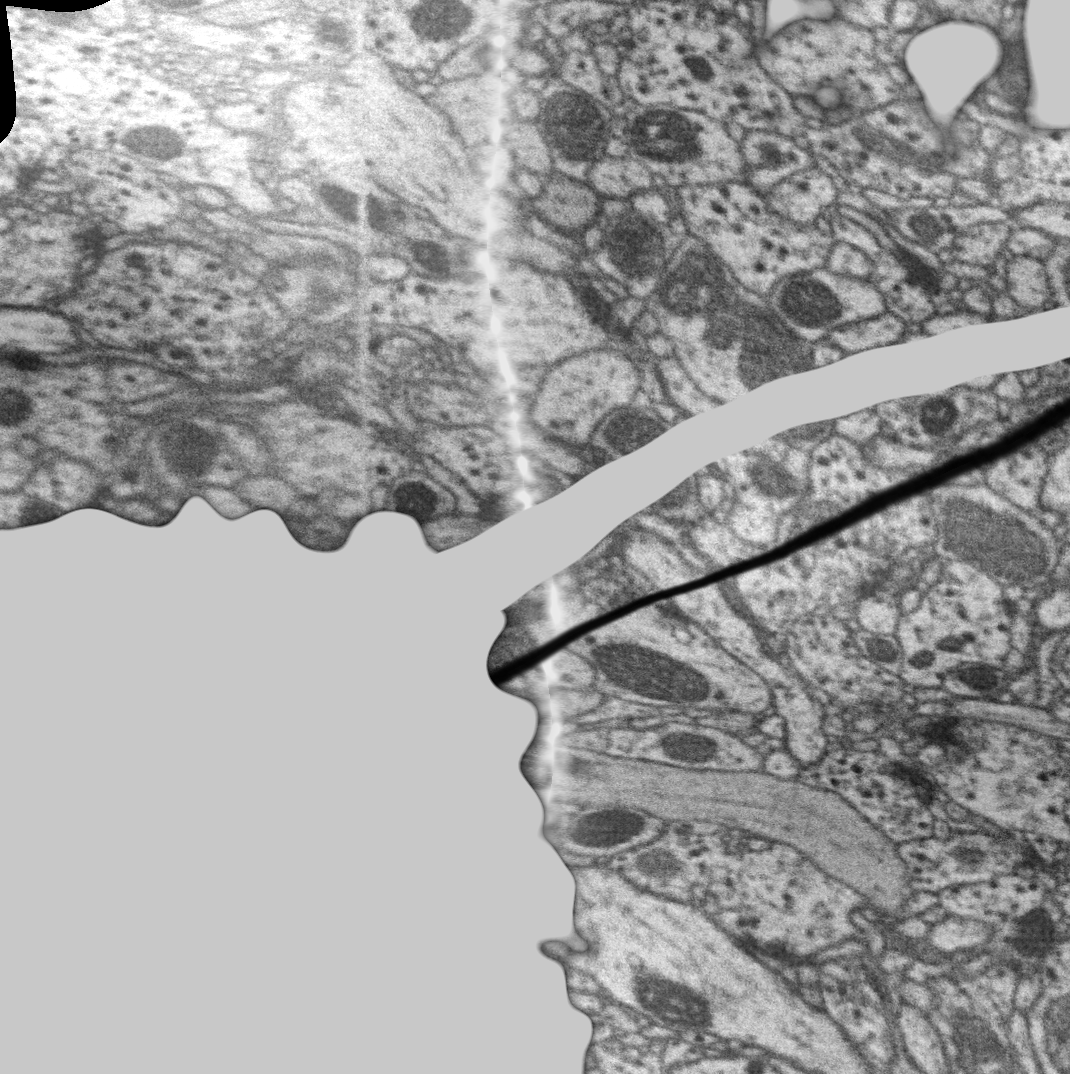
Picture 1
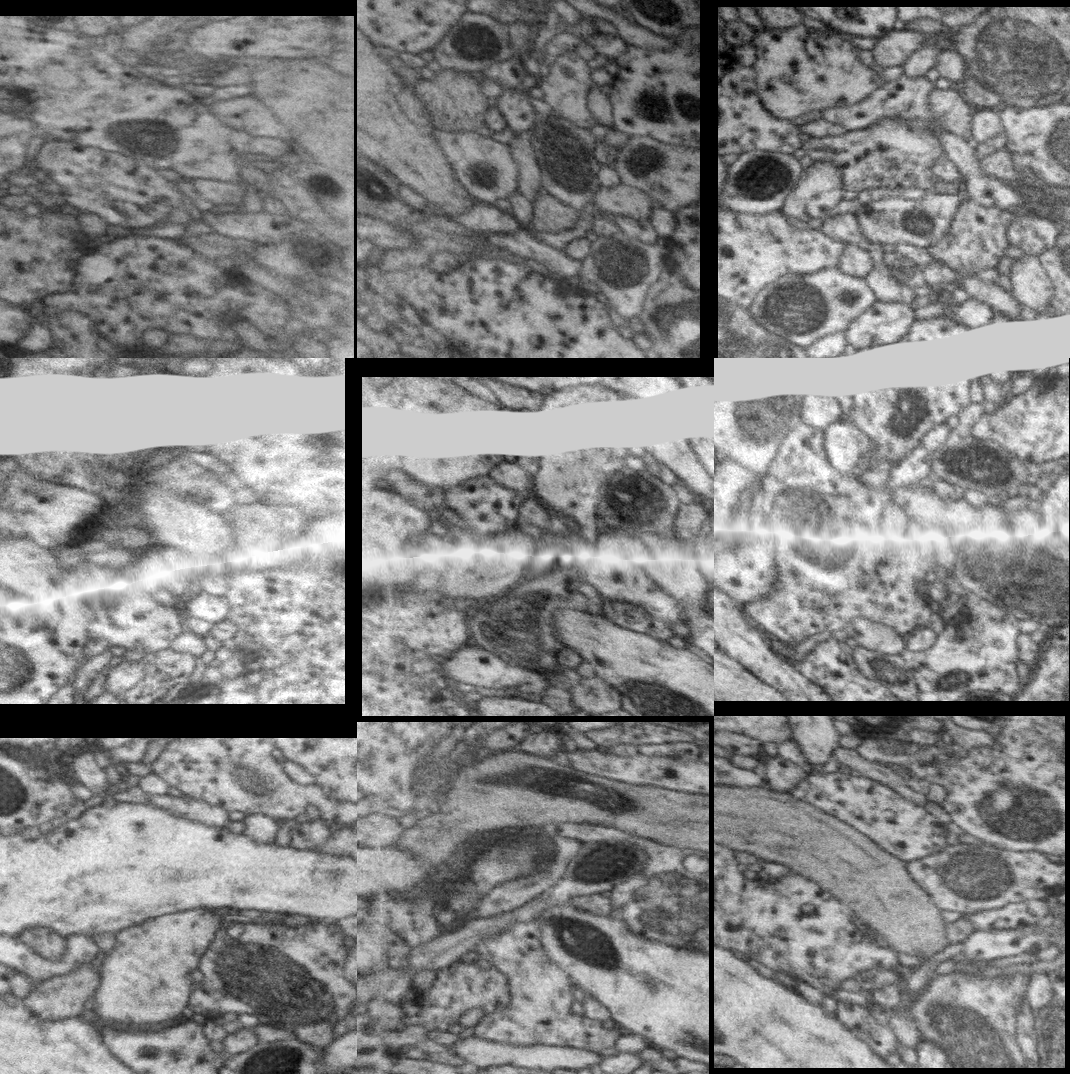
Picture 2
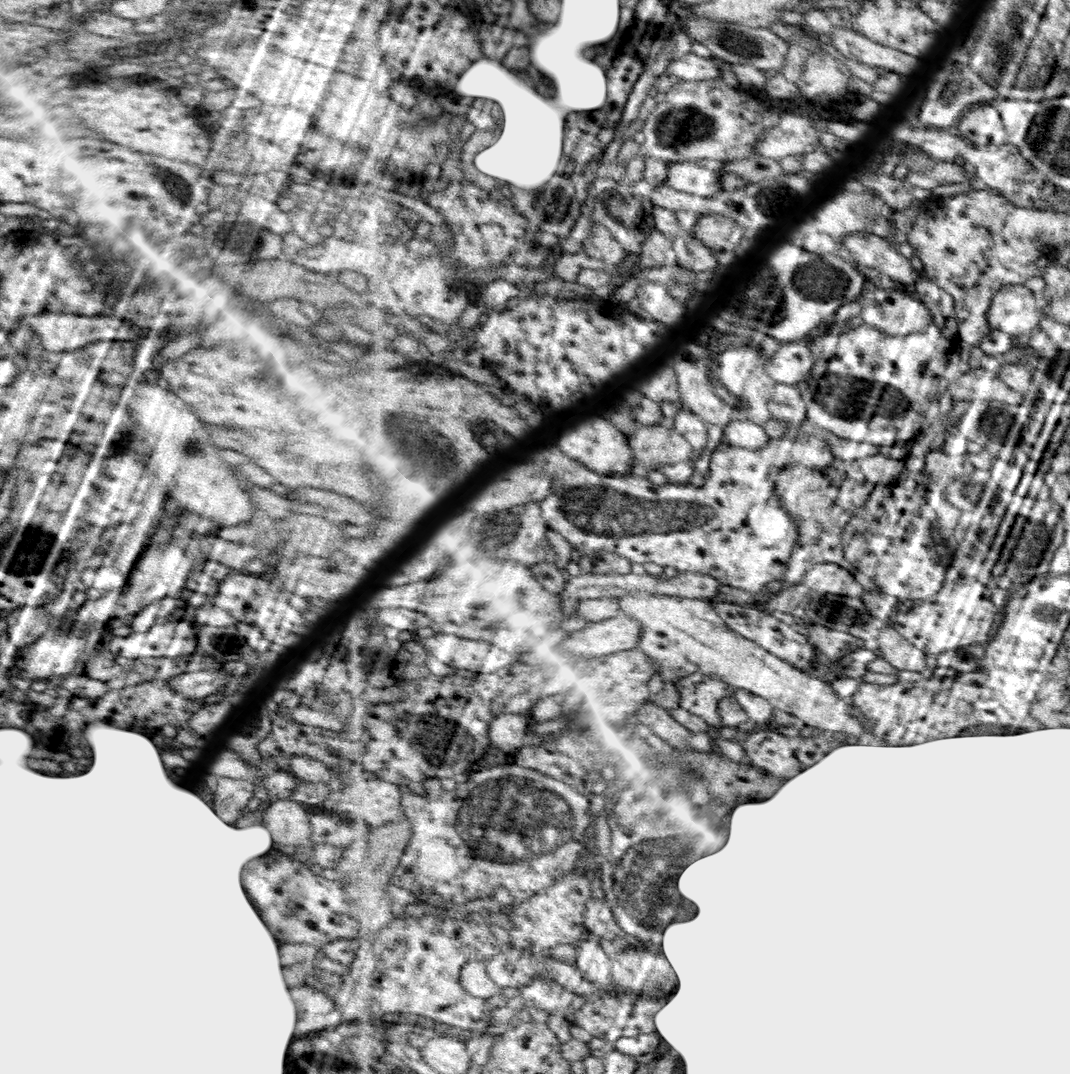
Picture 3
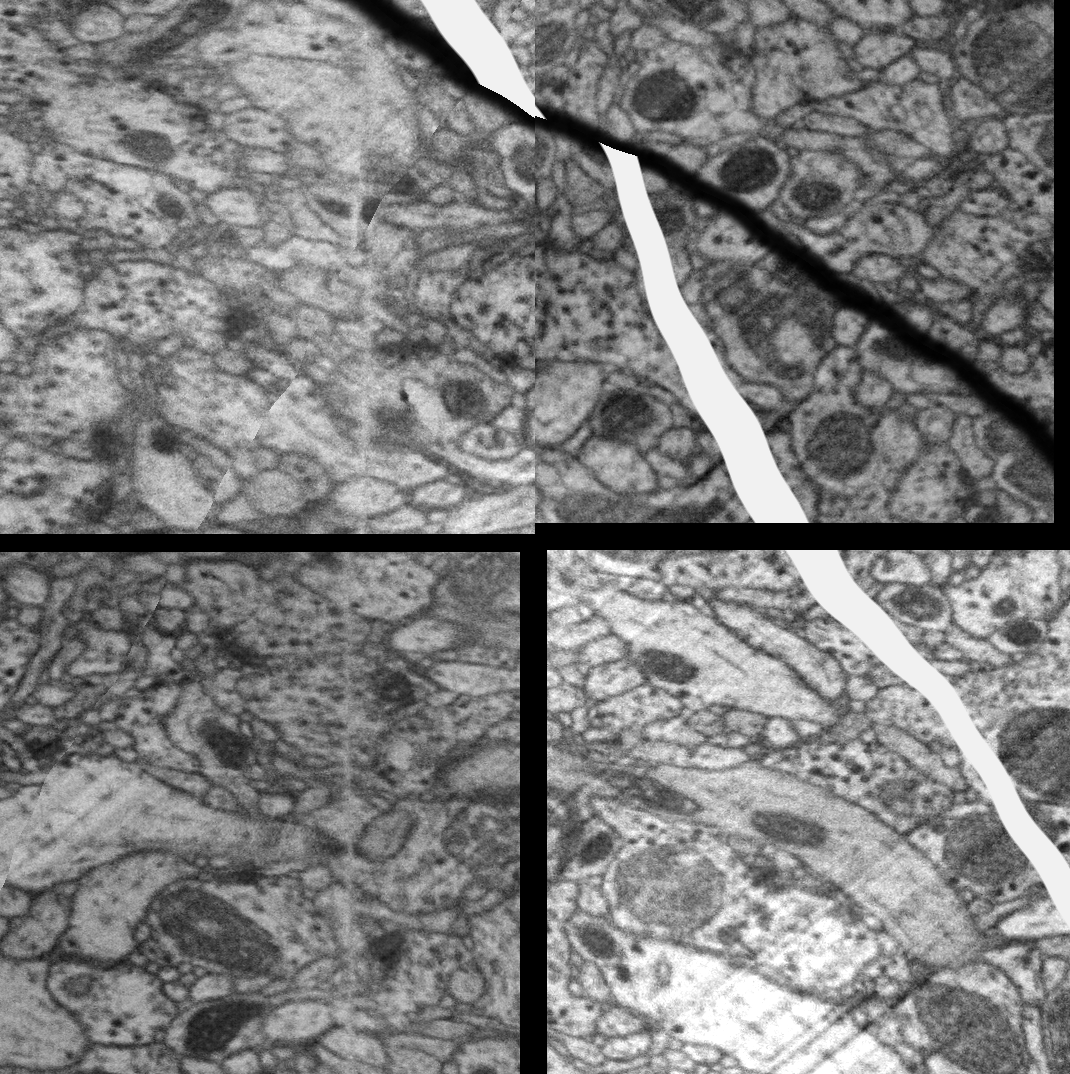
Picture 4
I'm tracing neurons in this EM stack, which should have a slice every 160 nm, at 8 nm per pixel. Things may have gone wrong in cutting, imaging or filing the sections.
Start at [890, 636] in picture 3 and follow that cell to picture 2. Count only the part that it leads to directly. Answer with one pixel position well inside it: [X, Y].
[968, 739]

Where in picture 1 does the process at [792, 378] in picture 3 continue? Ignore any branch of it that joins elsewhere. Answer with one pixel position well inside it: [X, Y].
[862, 428]

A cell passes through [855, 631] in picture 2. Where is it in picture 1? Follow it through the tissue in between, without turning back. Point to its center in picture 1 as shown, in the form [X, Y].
[880, 613]

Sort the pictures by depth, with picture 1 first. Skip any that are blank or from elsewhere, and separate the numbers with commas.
1, 2, 4, 3

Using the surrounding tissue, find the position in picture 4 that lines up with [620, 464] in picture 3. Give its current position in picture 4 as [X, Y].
[633, 468]

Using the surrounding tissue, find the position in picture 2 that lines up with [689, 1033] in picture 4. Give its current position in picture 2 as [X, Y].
[696, 1044]

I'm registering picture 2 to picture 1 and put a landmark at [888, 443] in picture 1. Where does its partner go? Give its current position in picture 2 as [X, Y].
[857, 428]

